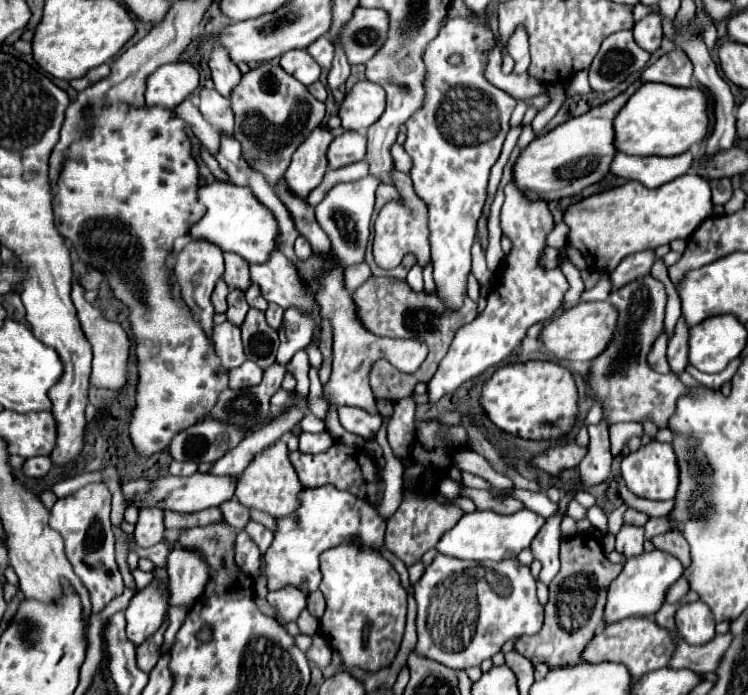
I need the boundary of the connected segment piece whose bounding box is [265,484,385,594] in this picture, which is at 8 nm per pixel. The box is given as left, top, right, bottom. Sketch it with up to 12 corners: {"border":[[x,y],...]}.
{"border":[[335,486],[277,522],[267,586],[315,592],[319,554],[383,548],[385,520]]}

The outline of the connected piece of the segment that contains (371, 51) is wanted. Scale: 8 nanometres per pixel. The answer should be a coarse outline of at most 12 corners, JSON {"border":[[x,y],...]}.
{"border":[[357,8],[341,32],[349,64],[365,64],[387,40],[385,10]]}

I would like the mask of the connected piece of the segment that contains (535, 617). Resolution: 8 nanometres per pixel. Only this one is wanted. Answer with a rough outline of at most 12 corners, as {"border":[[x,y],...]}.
{"border":[[437,554],[413,586],[415,654],[479,666],[543,626],[517,558]]}

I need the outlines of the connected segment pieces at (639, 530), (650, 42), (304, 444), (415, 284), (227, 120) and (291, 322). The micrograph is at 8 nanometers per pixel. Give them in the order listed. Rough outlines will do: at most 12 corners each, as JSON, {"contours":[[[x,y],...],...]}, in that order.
{"contours":[[[623,524],[617,550],[627,558],[643,552],[643,526]],[[661,16],[635,22],[635,42],[655,52],[663,40]],[[301,432],[299,450],[321,454],[333,446],[329,432]],[[419,264],[409,270],[407,282],[415,292],[423,290]],[[199,90],[199,110],[221,134],[233,136],[229,98]],[[297,308],[284,311],[277,364],[287,366],[307,348],[313,320]]]}

